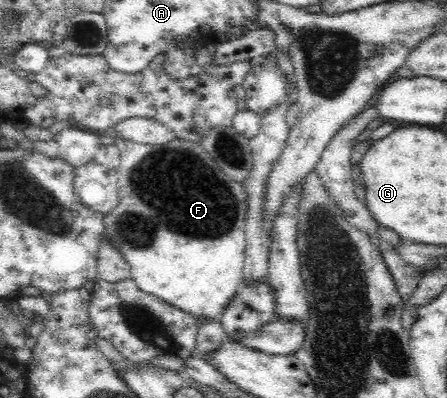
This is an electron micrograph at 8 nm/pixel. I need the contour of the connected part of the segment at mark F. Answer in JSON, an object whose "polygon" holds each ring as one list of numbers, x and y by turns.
{"polygon":[[117,135,114,145,118,148,121,156,120,165,116,170,119,198,116,207,104,214,104,219,102,219,104,229,101,237,106,238,114,246,114,250,122,254,122,258,130,266,132,280,143,293,154,295,154,297,162,299,163,302,176,307,176,309,193,315,200,321,218,321,218,318,225,312,230,301,233,300,234,295,237,294,238,289,244,283,242,275,247,248,245,227,248,211,248,194,243,184,230,179,199,143,191,143,178,138,174,139,172,143,166,143,166,145,147,145,133,143]]}

